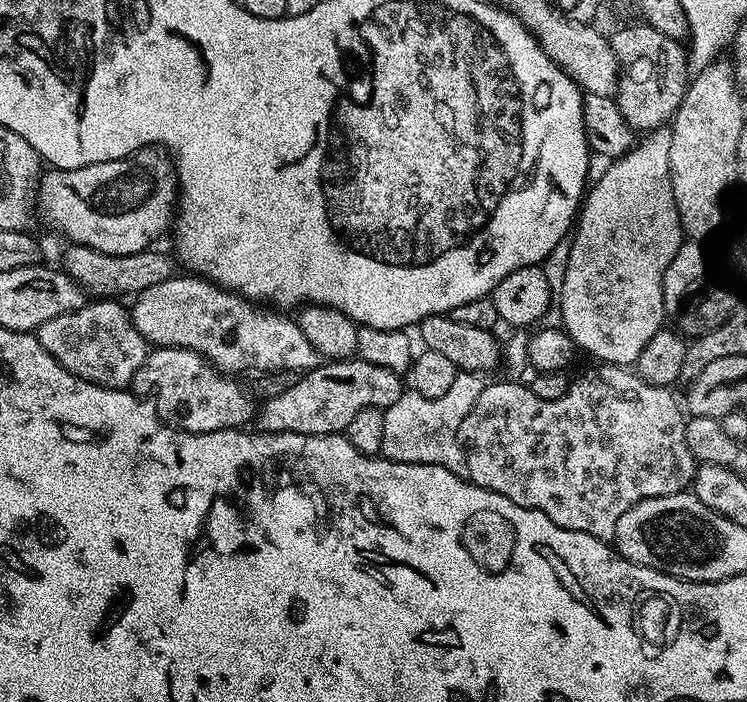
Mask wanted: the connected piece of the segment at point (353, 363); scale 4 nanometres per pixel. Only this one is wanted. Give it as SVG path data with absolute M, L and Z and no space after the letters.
M353 358L350 360L334 360L321 363L320 367L303 373L285 392L272 396L258 408L258 415L254 424L261 432L293 432L294 434L334 434L343 433L350 426L354 414L367 408L389 408L406 390L406 384L402 381L401 373L391 372L382 366L374 366L370 362Z

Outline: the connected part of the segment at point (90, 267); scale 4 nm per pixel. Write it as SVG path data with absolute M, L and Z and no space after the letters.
M69 243L64 252L64 264L62 271L80 285L85 293L96 298L120 298L123 292L139 294L150 286L158 286L158 282L166 282L174 274L174 260L171 255L157 250L145 250L138 254L126 254L125 256L111 256L102 254L93 248L87 248L81 244Z

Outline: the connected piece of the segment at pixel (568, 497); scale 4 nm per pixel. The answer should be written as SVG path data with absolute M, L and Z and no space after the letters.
M600 362L592 367L596 368L582 373L577 380L575 377L569 383L566 394L562 394L562 398L553 400L538 398L538 394L534 394L531 387L525 385L523 388L520 384L485 383L482 394L478 394L478 402L474 402L474 406L470 406L470 414L466 414L466 418L462 418L460 443L464 446L468 463L467 479L471 480L473 484L482 486L486 490L494 490L498 494L510 498L510 502L518 502L518 506L526 506L546 514L546 518L553 520L559 528L585 532L599 540L612 542L616 539L618 518L622 518L622 514L626 514L626 510L630 510L630 506L634 506L646 498L658 498L685 491L691 485L692 477L696 474L698 461L690 454L690 446L686 446L686 412L681 401L680 404L676 401L671 387L659 388L653 384L647 384L628 366Z

